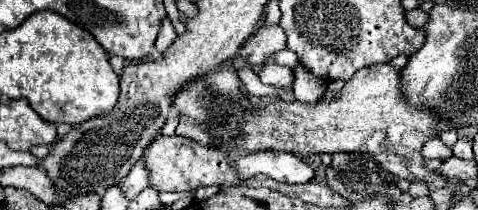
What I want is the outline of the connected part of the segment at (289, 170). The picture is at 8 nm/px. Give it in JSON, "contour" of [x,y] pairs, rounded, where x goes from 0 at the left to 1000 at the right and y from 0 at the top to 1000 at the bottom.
{"contour":[[[533,724],[500,752],[483,781],[496,819],[500,867],[517,867],[533,848],[538,829],[563,838],[579,867],[600,876],[634,876],[655,848],[655,800],[617,733],[592,733],[592,724]]]}

